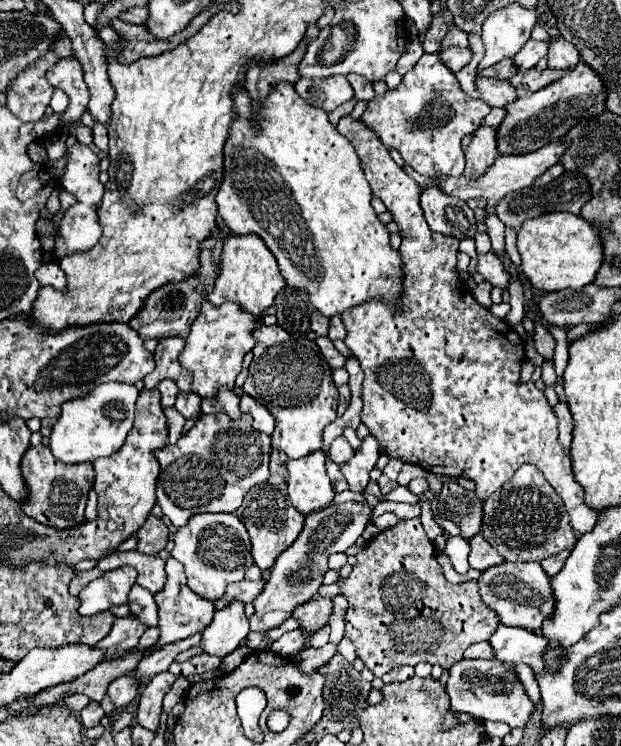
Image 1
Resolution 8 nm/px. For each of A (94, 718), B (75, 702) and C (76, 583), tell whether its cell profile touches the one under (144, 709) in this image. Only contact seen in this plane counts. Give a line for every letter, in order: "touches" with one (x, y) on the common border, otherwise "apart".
A: apart
B: apart
C: apart

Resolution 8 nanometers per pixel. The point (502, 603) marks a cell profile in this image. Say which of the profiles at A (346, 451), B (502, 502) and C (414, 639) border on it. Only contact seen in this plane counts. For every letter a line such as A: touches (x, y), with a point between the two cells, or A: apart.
A: apart
B: touches (522, 561)
C: touches (485, 603)

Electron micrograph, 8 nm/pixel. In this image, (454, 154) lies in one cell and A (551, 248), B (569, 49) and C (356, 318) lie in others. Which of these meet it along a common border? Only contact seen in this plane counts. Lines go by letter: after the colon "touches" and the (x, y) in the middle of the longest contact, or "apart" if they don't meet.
A: apart
B: apart
C: touches (374, 133)

